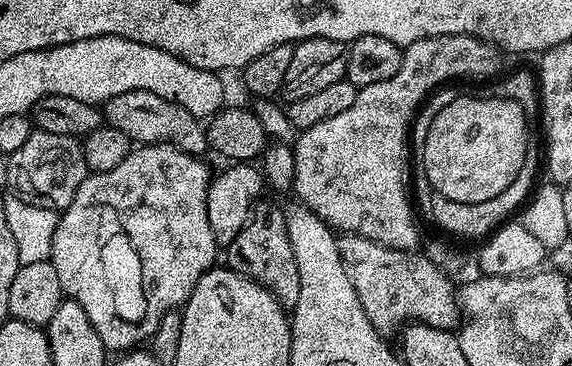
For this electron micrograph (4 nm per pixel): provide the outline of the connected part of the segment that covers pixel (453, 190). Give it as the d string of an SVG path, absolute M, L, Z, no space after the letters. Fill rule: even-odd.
M469 97L466 101L458 101L458 105L450 105L446 113L434 121L434 129L425 140L425 146L420 152L423 155L424 172L435 193L448 199L456 199L456 203L484 203L488 199L496 199L500 191L520 175L520 167L524 167L524 155L531 152L530 129L528 119L520 107L512 99L499 97Z

